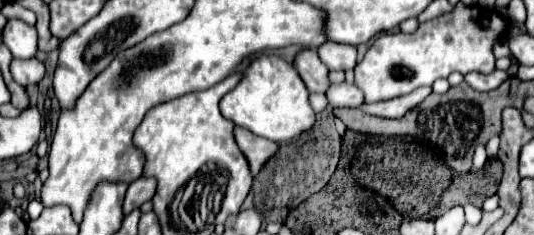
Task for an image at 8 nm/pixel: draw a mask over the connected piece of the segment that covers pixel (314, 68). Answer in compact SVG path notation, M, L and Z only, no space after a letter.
M315 49L301 51L295 57L295 69L299 71L299 77L303 77L303 83L311 93L325 93L329 89L329 71L325 63L321 63Z

